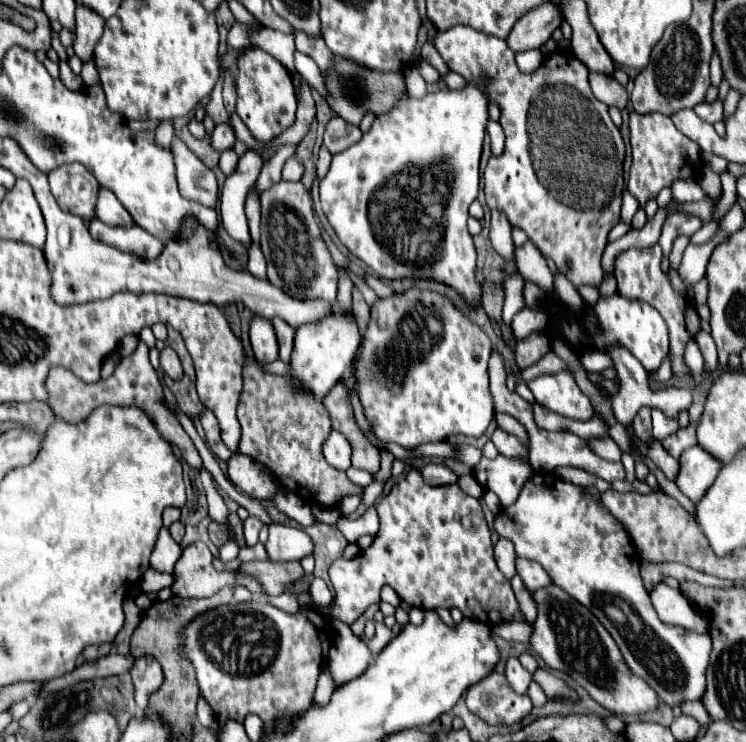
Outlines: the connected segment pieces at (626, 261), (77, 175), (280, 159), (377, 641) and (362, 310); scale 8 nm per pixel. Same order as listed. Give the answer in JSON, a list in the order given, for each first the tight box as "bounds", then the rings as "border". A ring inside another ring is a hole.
[{"bounds":[615,247,701,375],"border":[[[649,247],[649,249],[627,249],[617,255],[615,259],[615,279],[619,285],[619,293],[627,299],[639,299],[655,307],[661,317],[665,319],[669,327],[669,337],[671,337],[671,361],[673,361],[673,373],[675,375],[687,375],[689,371],[683,365],[683,349],[685,343],[695,337],[695,333],[701,329],[699,327],[699,315],[693,305],[687,303],[685,297],[677,295],[667,279],[667,275],[661,271],[661,247]]]},{"bounds":[49,163,101,221],"border":[[[81,163],[63,165],[51,171],[49,185],[63,211],[85,217],[87,221],[95,219],[95,205],[101,187]]]},{"bounds":[257,145,295,191],"border":[[[287,145],[287,147],[281,147],[281,151],[277,151],[273,155],[273,159],[269,159],[265,165],[263,165],[263,171],[257,179],[257,189],[259,191],[265,191],[267,187],[273,187],[275,183],[281,181],[281,167],[283,163],[295,153],[295,145]]]},{"bounds":[368,622,392,655],"border":[[[375,622],[375,635],[368,642],[369,649],[373,655],[377,655],[392,639],[392,630],[383,622]]]},{"bounds":[353,289,369,343],"border":[[[357,289],[353,291],[353,315],[357,319],[357,327],[359,327],[361,343],[363,343],[363,337],[365,337],[367,325],[369,325],[369,305],[363,301],[363,297],[361,297],[361,293]]]}]

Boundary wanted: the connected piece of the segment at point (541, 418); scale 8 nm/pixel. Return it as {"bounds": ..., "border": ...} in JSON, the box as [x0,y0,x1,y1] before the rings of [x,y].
{"bounds":[533,403,565,431],"border":[[[534,403],[533,407],[535,425],[539,429],[559,431],[559,427],[563,427],[563,419],[565,417],[561,417],[561,415],[557,415],[557,413],[553,413],[553,411],[545,409],[545,407],[541,407],[539,403]]]}

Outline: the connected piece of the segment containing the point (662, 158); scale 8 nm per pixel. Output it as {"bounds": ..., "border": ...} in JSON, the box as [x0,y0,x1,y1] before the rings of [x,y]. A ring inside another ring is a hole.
{"bounds":[629,113,703,207],"border":[[[631,113],[629,115],[629,129],[631,129],[631,147],[633,147],[633,163],[629,171],[629,193],[639,201],[639,207],[645,207],[645,203],[663,187],[669,187],[671,181],[683,177],[683,179],[697,179],[699,171],[703,167],[703,151],[701,147],[687,139],[667,115],[663,113]]]}

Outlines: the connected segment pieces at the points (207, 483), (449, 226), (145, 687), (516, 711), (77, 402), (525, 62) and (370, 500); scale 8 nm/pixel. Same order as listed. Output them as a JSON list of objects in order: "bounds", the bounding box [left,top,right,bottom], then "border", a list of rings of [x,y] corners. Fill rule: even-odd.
[{"bounds":[201,467,229,525],"border":[[[205,467],[201,469],[201,483],[203,483],[203,487],[205,487],[207,501],[209,501],[209,517],[211,517],[213,521],[221,521],[221,523],[227,525],[227,523],[229,523],[229,521],[227,521],[229,511],[227,511],[227,507],[225,507],[223,497],[219,495],[219,491],[217,491],[217,487],[215,487],[215,481],[213,481],[211,473],[209,473]]]},{"bounds":[319,83,489,303],"border":[[[467,83],[463,91],[449,89],[425,95],[423,99],[401,99],[391,111],[375,117],[371,129],[363,133],[359,143],[333,155],[329,173],[325,175],[325,179],[319,181],[323,213],[327,215],[329,225],[335,229],[341,243],[365,265],[369,265],[379,277],[431,277],[435,281],[455,287],[467,299],[467,303],[479,303],[481,287],[475,279],[477,255],[467,228],[468,209],[473,203],[473,195],[469,195],[465,201],[455,201],[455,197],[459,195],[453,191],[461,191],[457,189],[457,185],[461,185],[463,181],[479,181],[479,157],[483,147],[485,123],[489,119],[487,103],[487,97],[473,83]],[[427,199],[447,199],[443,205],[441,221],[435,221],[427,213]],[[421,243],[427,243],[427,247],[435,243],[435,255],[425,255],[425,245]]]},{"bounds":[131,655,163,711],"border":[[[151,655],[137,657],[131,669],[133,685],[135,685],[135,701],[137,707],[143,711],[149,705],[149,695],[157,691],[163,683],[163,669],[159,667],[159,661],[155,661]]]},{"bounds":[465,671,531,725],"border":[[[491,671],[481,681],[473,683],[467,693],[465,701],[471,713],[481,717],[489,725],[515,725],[531,711],[529,695],[517,695],[503,673]]]},{"bounds":[47,343,201,469],"border":[[[139,343],[135,353],[131,357],[123,357],[119,361],[119,365],[115,367],[113,375],[107,377],[107,379],[101,379],[99,383],[83,383],[79,377],[71,375],[71,371],[67,371],[63,367],[53,367],[49,371],[49,377],[47,377],[47,387],[49,387],[49,395],[51,395],[49,405],[53,407],[55,415],[61,417],[61,419],[67,419],[69,423],[79,423],[79,421],[87,419],[87,415],[93,409],[97,409],[99,405],[123,405],[123,407],[135,405],[135,407],[143,409],[149,415],[149,419],[155,423],[155,427],[161,433],[161,437],[171,441],[171,443],[175,443],[181,449],[185,461],[191,467],[201,469],[201,457],[199,457],[193,441],[183,431],[183,427],[177,421],[177,417],[173,415],[173,411],[165,405],[163,385],[159,381],[157,371],[149,363],[149,349],[147,349],[145,343]]]},{"bounds":[515,49,543,73],"border":[[[541,49],[523,51],[523,53],[515,55],[515,61],[517,61],[517,67],[523,73],[531,73],[531,71],[535,71],[539,67],[539,63],[543,63],[543,53],[541,53]]]},{"bounds":[363,481,385,507],"border":[[[373,481],[371,485],[367,485],[367,487],[365,487],[365,497],[363,497],[363,503],[365,503],[367,507],[375,505],[375,501],[377,501],[377,497],[381,497],[383,489],[385,489],[385,481]]]}]

